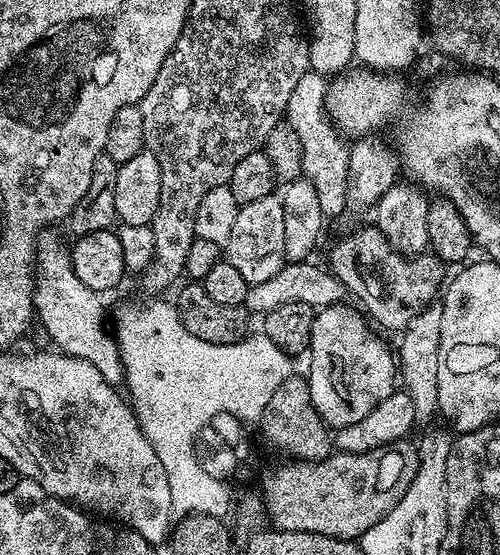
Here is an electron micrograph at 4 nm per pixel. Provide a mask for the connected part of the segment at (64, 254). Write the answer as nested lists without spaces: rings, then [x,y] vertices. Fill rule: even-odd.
[[[49,228],[37,238],[36,244],[36,288],[35,304],[33,306],[37,319],[40,320],[50,336],[51,340],[61,353],[74,355],[75,358],[85,359],[94,364],[98,372],[102,372],[103,379],[113,386],[123,383],[124,365],[121,363],[120,347],[116,342],[115,335],[110,327],[110,322],[106,320],[106,312],[100,300],[101,295],[92,288],[87,288],[86,284],[79,280],[78,274],[74,272],[72,253],[69,245],[62,242],[58,230]]]

